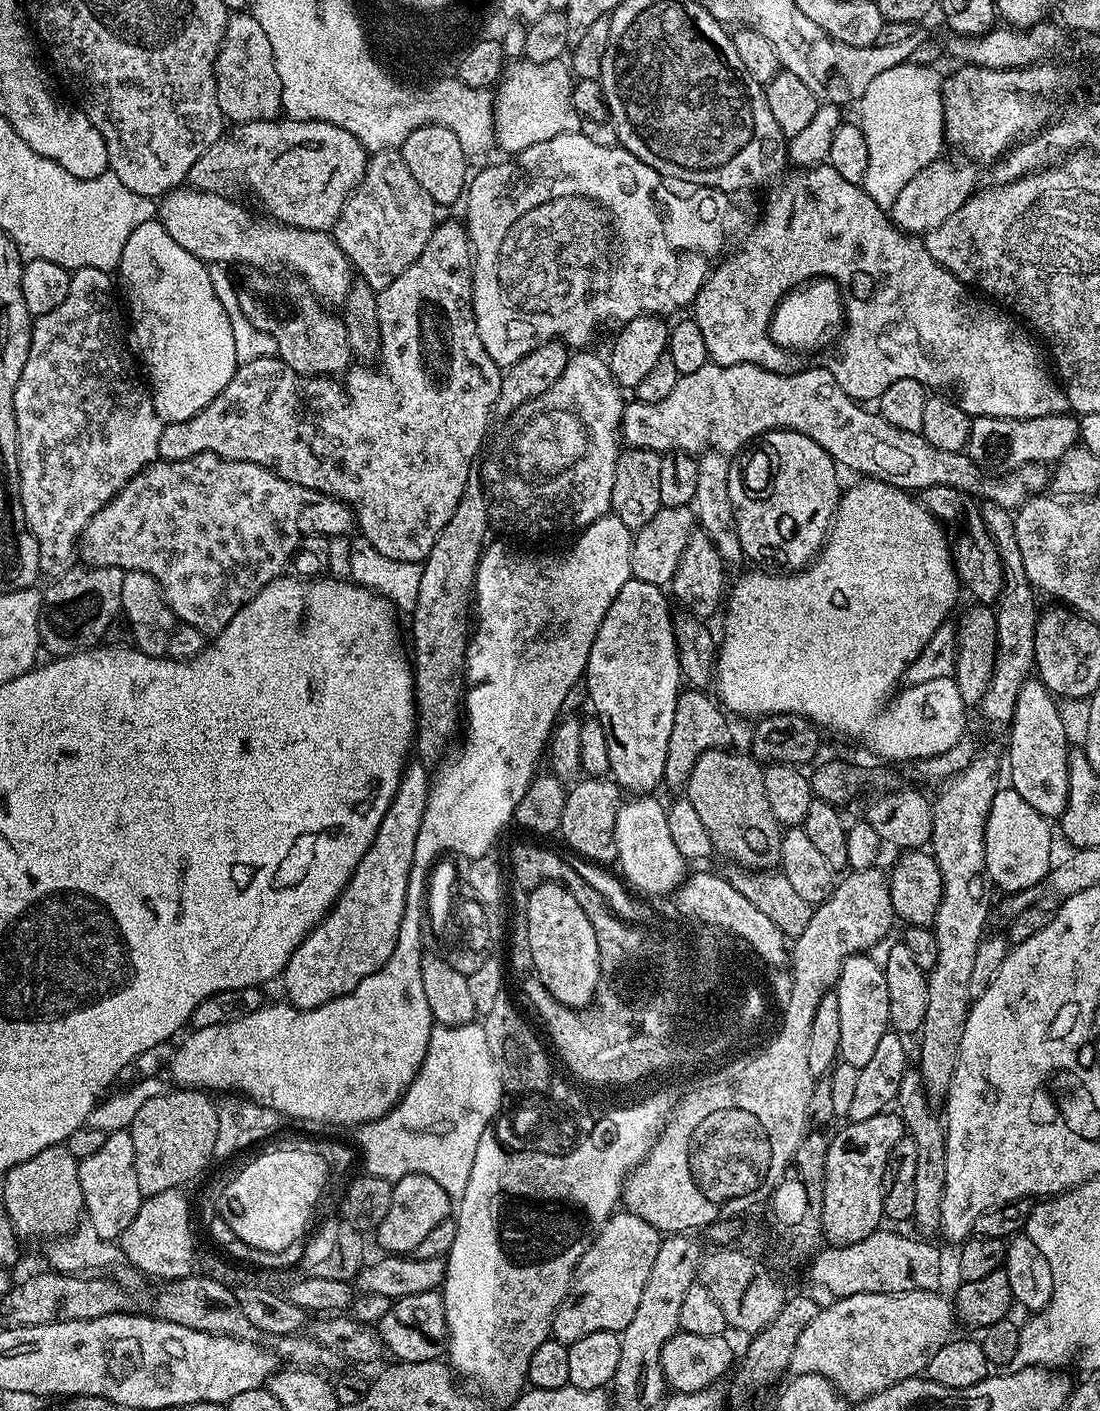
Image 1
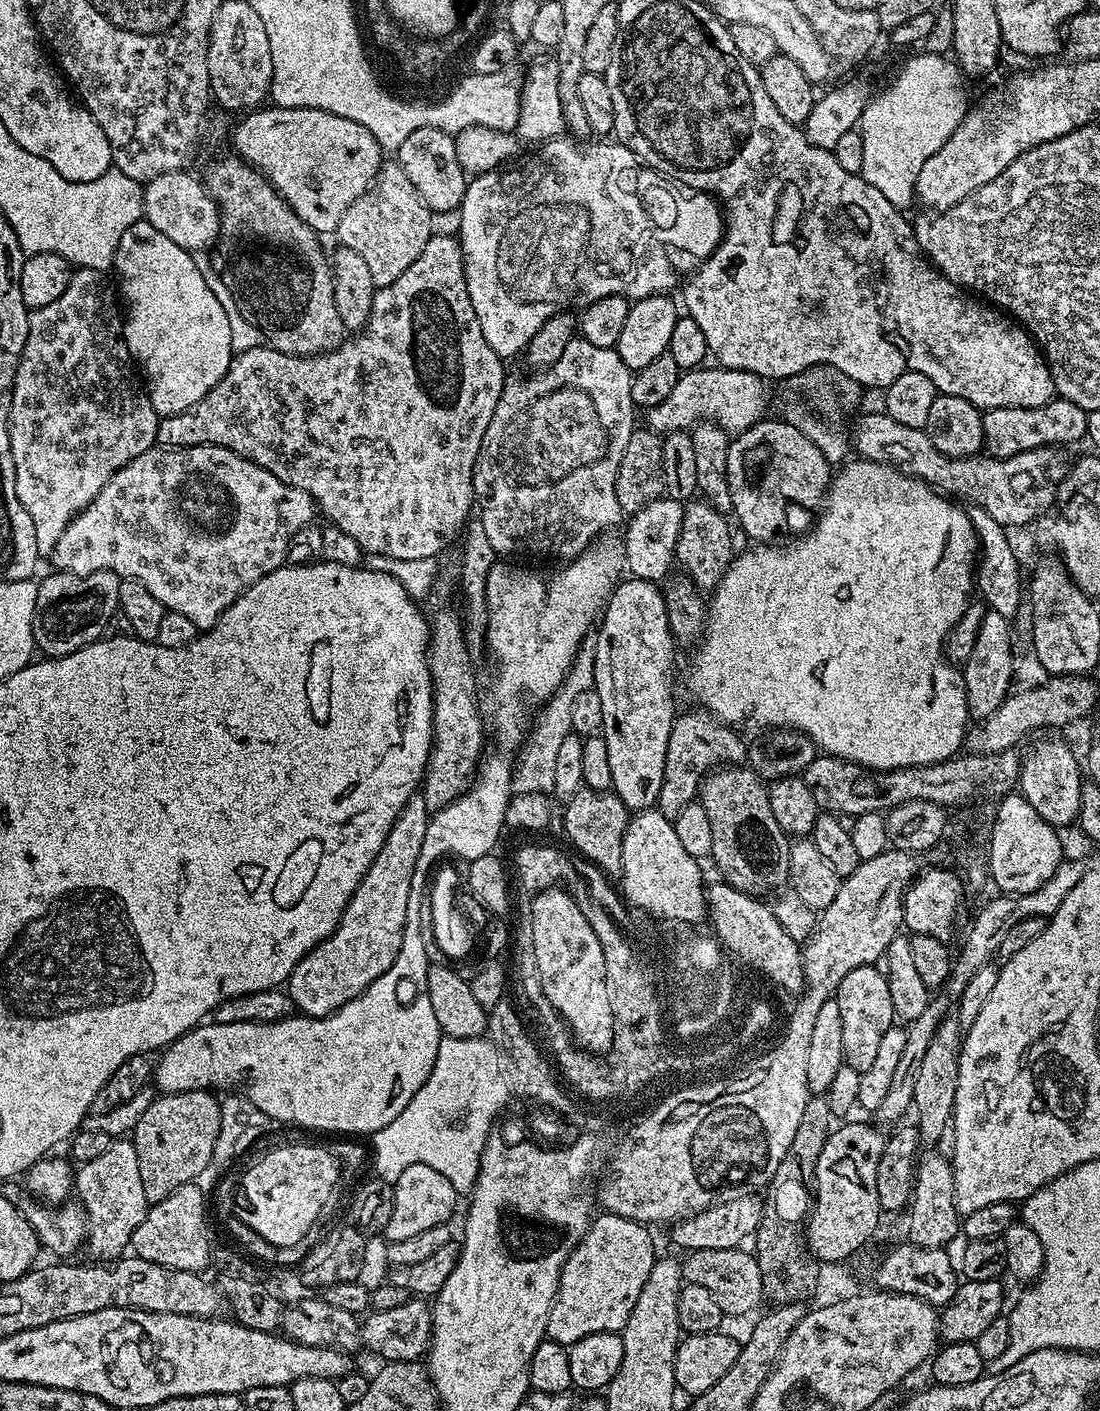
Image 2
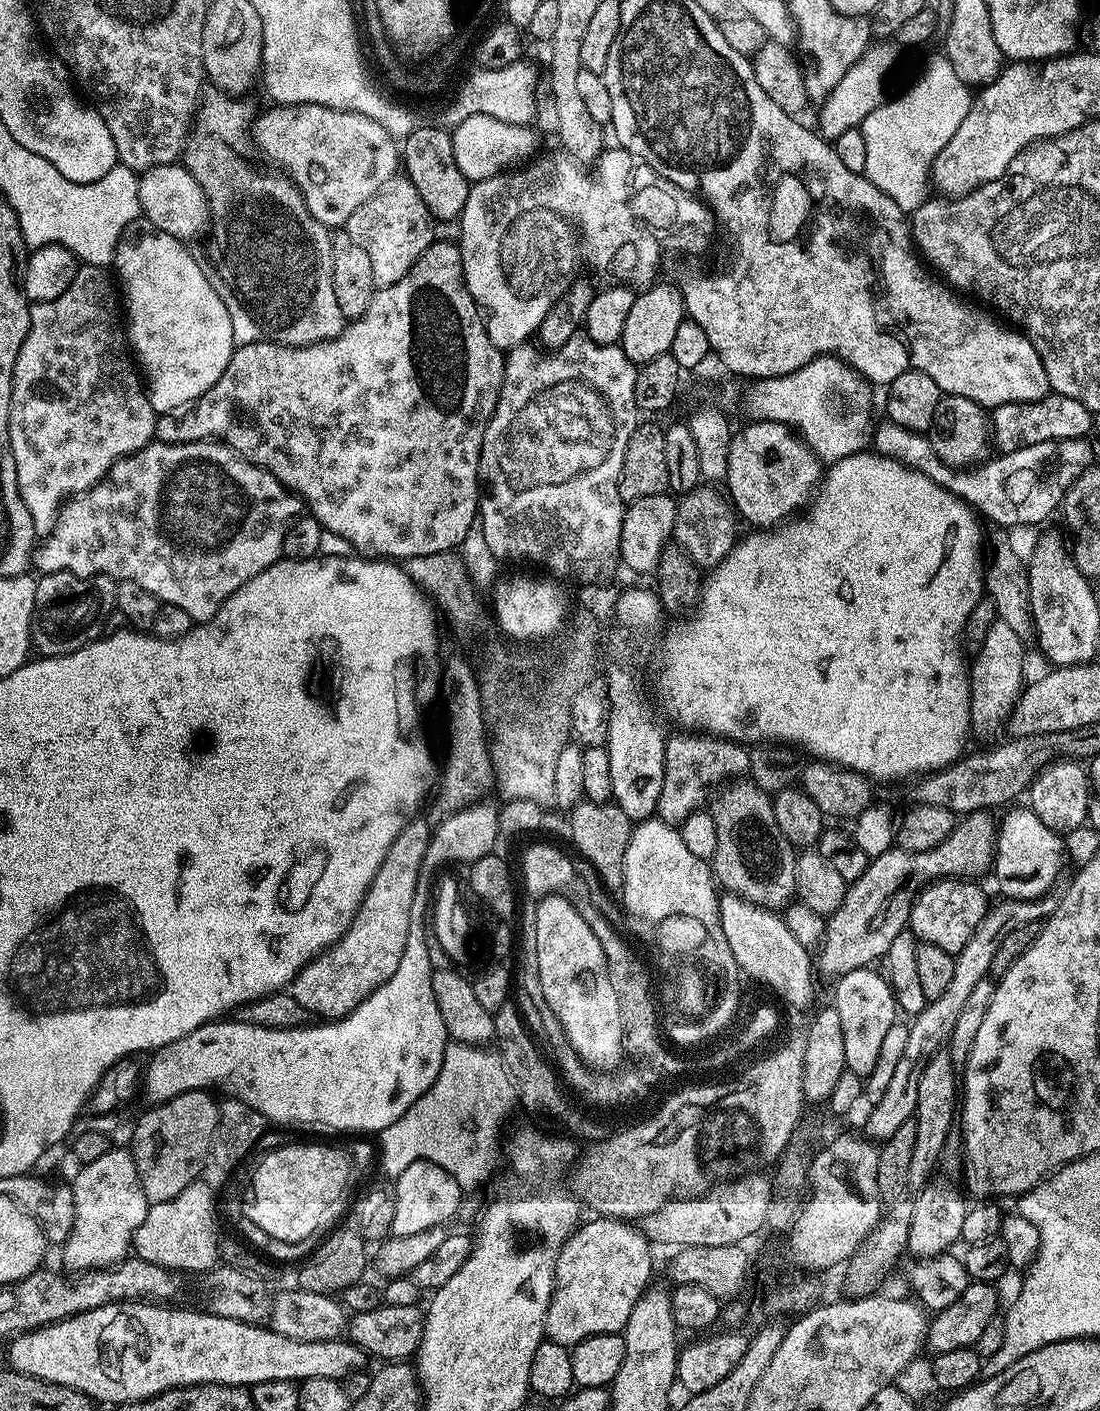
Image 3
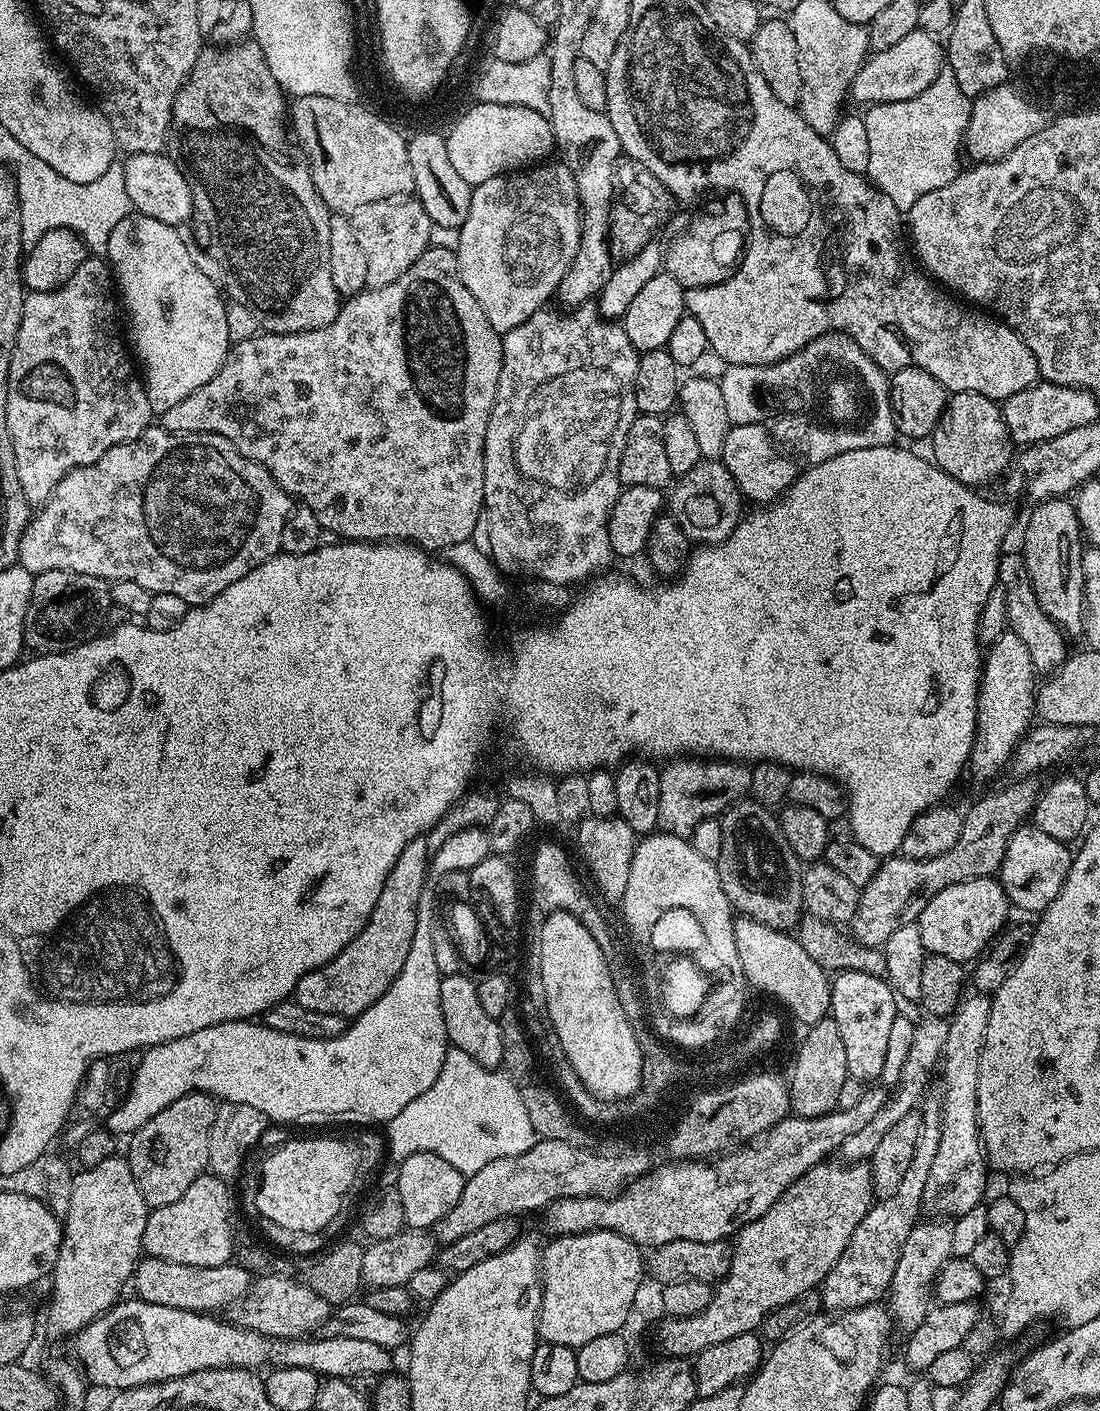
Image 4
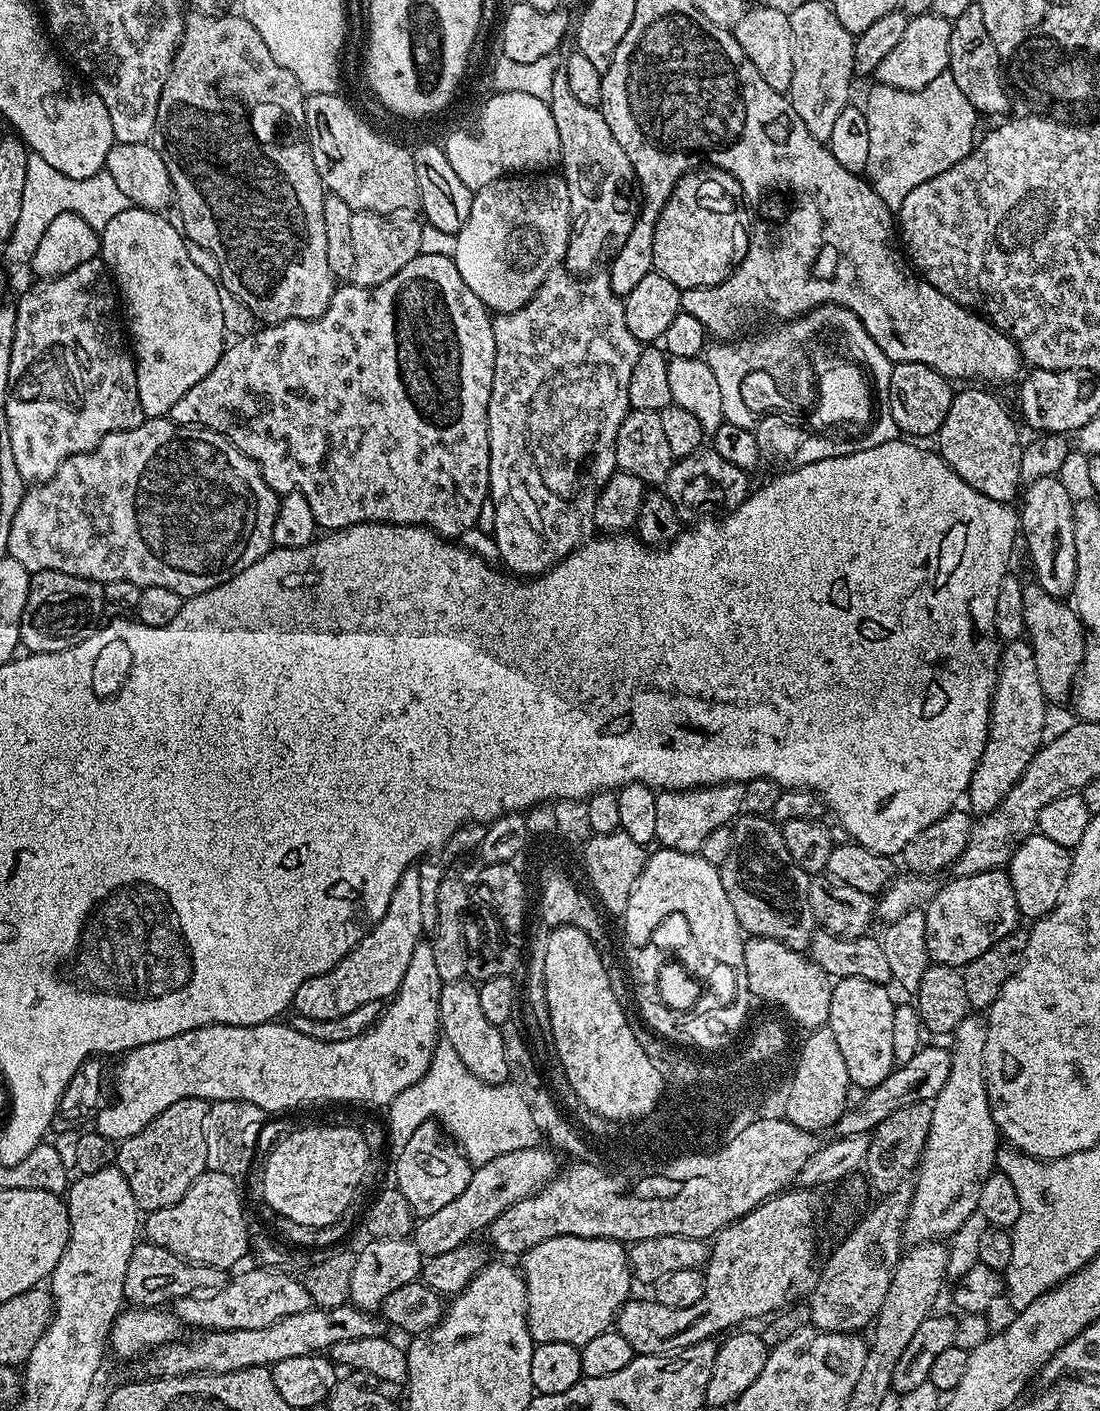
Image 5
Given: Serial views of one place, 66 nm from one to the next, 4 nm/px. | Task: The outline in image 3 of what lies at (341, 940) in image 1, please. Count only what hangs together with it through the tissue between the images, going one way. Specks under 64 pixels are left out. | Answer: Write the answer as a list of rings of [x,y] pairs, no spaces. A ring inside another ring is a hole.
[[[424,818],[413,819],[398,834],[378,870],[374,874],[374,882],[368,887],[364,901],[360,903],[352,925],[346,930],[343,938],[337,944],[331,944],[324,952],[311,960],[300,973],[292,979],[290,993],[299,1005],[312,1012],[313,1017],[323,1018],[331,1022],[349,1016],[355,1008],[378,986],[382,986],[390,978],[394,978],[394,970],[398,970],[398,962],[402,962],[402,954],[406,950],[406,938],[410,934],[410,906],[414,906],[414,890],[422,879],[420,871],[426,858],[428,842],[432,839],[433,829]]]

